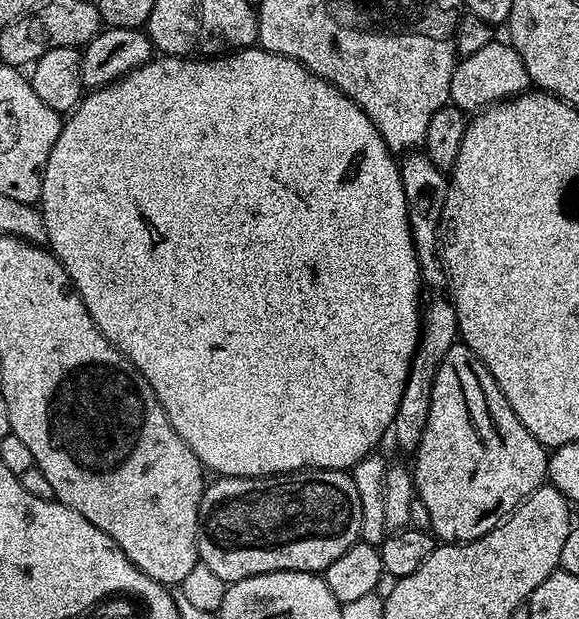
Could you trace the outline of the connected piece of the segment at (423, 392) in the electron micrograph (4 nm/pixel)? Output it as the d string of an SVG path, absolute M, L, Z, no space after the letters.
M412 151L399 158L400 178L406 195L408 226L412 232L412 243L416 248L416 259L420 264L420 283L422 286L422 304L420 306L420 342L412 356L412 362L402 387L402 399L398 411L392 420L390 437L396 440L400 449L415 450L426 429L426 419L430 413L430 395L432 380L452 345L457 344L456 308L448 292L448 279L438 256L438 238L440 235L440 216L446 203L449 178L423 152Z

